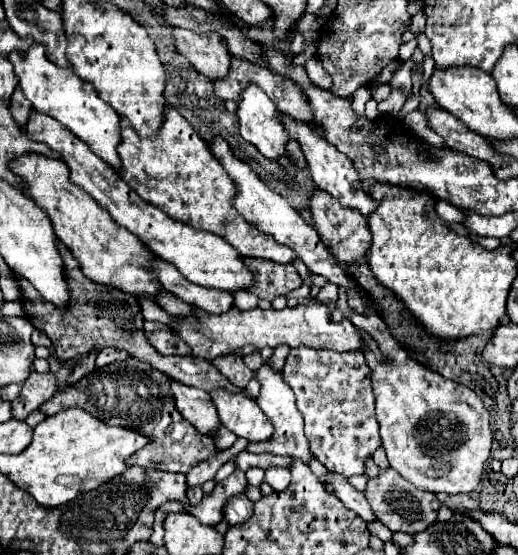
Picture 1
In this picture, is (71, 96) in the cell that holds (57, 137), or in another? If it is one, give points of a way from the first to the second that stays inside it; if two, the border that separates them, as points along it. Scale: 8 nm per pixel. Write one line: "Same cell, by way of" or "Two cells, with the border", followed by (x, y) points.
Two cells, with the border (33, 109), (57, 120), (58, 123), (62, 124), (62, 127), (65, 127), (79, 140), (85, 142), (103, 162), (107, 162), (114, 171), (118, 171)

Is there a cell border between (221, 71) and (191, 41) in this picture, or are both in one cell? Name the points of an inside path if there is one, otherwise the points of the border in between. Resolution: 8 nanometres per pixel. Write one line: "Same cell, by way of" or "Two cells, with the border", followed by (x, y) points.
Same cell, by way of (195, 56)

